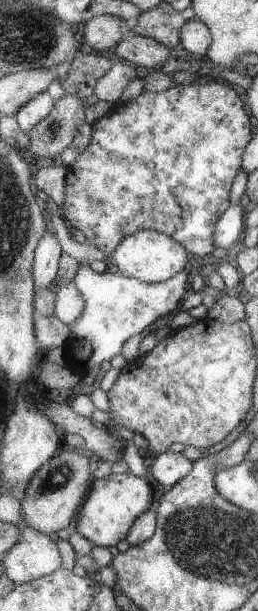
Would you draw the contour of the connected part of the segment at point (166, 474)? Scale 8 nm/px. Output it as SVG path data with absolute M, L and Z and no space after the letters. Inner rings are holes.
M171 450L153 456L153 459L151 460L151 474L166 489L171 489L186 478L195 465L184 454Z

